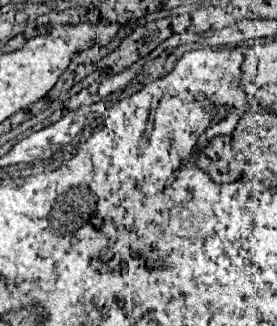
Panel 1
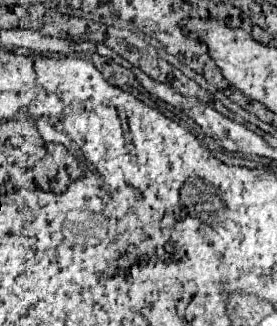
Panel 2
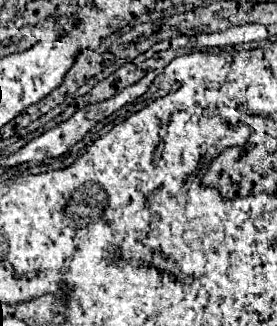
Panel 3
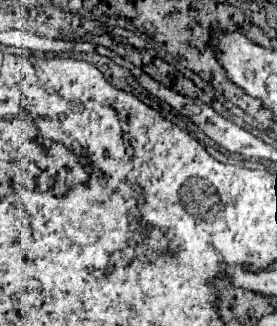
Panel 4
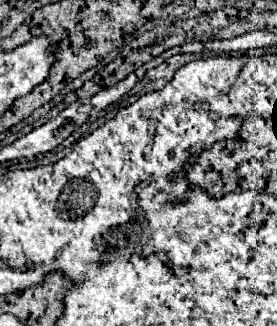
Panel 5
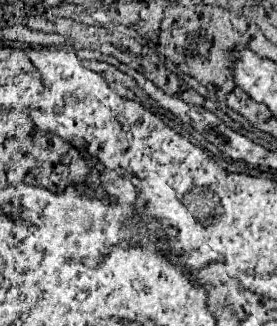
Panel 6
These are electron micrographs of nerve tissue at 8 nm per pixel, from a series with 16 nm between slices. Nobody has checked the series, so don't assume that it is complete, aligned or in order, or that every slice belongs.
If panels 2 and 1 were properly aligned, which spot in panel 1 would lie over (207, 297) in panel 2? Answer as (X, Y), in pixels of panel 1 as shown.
(69, 306)

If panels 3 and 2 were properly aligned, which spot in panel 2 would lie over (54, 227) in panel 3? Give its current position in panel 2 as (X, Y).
(233, 222)

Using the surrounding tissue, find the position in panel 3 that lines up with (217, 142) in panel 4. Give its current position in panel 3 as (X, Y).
(70, 147)

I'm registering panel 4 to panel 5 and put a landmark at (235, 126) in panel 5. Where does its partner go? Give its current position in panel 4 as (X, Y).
(41, 126)

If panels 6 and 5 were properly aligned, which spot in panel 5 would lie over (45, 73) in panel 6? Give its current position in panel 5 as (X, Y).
(227, 80)

